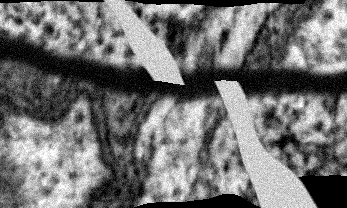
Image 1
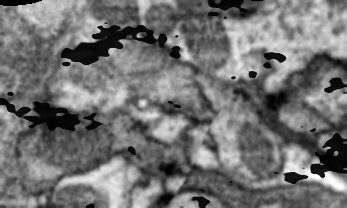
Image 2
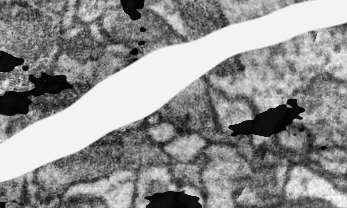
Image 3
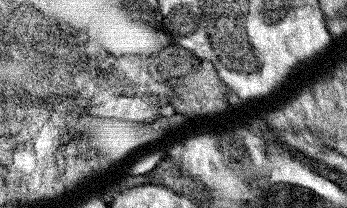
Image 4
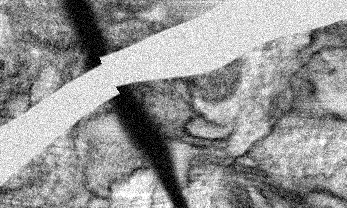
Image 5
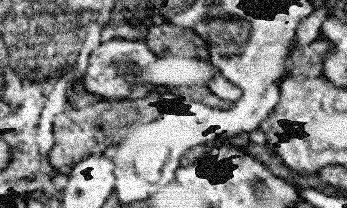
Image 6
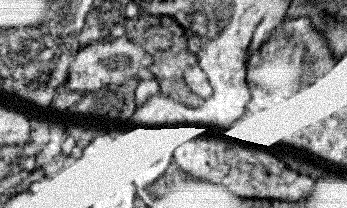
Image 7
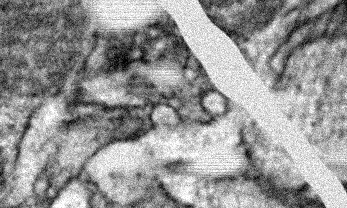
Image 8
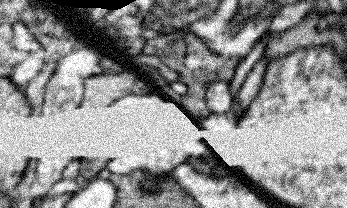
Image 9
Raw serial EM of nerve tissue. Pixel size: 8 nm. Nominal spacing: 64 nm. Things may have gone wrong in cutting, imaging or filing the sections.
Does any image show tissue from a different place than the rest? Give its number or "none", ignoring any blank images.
1

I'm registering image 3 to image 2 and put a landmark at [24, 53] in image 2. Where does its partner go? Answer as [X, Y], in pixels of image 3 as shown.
[22, 36]

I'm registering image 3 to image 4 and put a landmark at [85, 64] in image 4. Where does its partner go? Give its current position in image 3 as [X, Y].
[58, 38]

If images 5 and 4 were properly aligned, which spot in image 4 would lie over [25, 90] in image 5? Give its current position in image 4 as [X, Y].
[30, 147]

